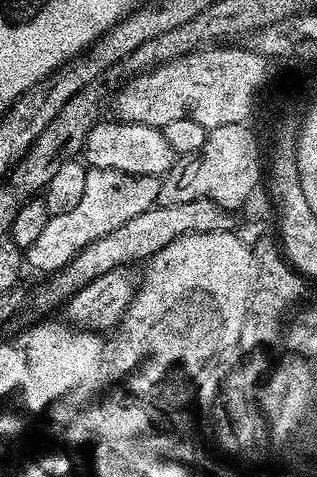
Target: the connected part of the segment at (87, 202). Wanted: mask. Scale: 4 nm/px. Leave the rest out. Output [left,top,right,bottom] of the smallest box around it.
[25,169,160,275]

